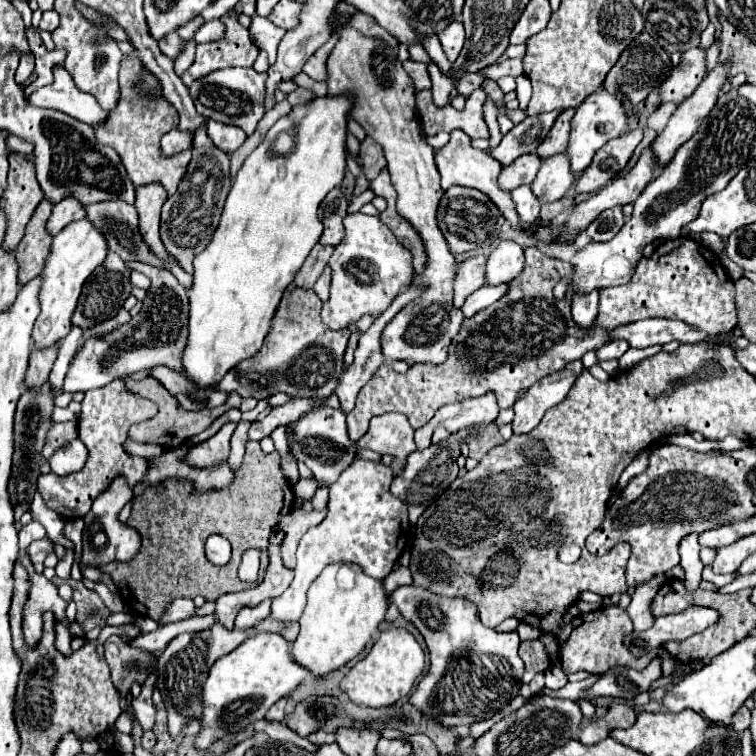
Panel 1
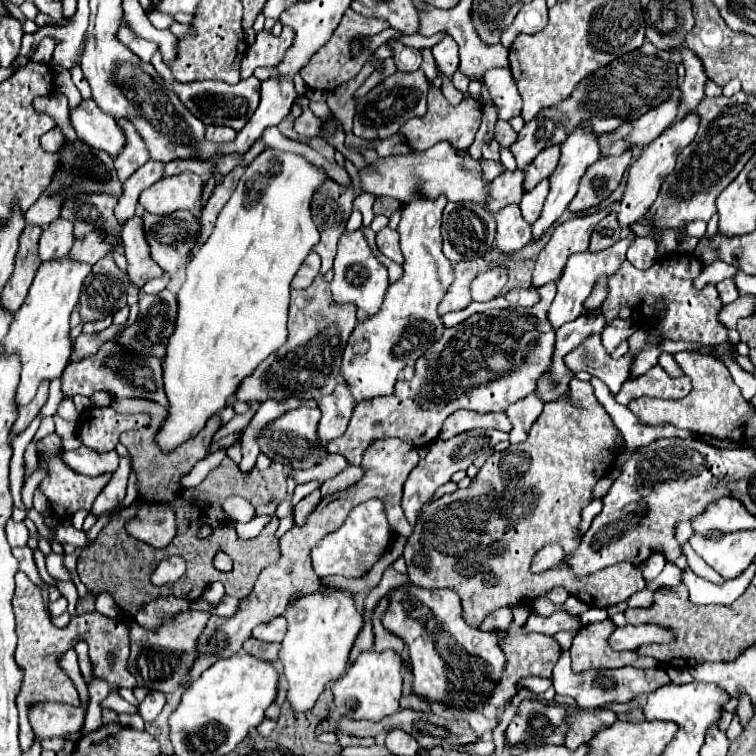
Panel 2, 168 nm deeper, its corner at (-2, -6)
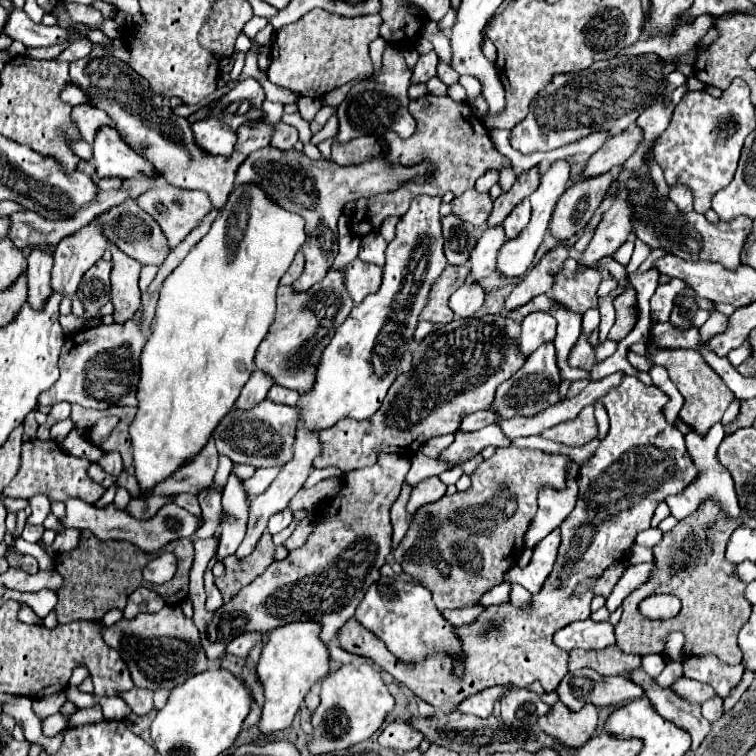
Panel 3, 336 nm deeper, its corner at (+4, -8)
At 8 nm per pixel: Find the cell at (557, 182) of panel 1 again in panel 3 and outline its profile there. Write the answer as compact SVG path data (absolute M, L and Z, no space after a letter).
M524 199L524 201L520 201L520 203L512 209L512 213L504 219L504 229L506 229L508 237L510 237L510 239L516 237L516 235L528 225L528 221L530 221L530 201Z

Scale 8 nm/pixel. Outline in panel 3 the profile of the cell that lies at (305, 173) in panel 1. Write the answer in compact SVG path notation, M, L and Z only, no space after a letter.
M244 183L244 185L236 185L234 191L230 193L224 209L220 211L220 215L216 217L216 221L212 223L210 231L194 245L194 249L186 255L186 259L176 267L176 271L172 271L172 275L164 281L164 287L160 291L160 299L158 299L158 307L156 307L156 319L154 319L154 329L152 335L142 351L140 357L140 385L138 385L138 415L134 419L134 423L130 425L130 437L132 437L132 455L134 455L134 469L136 469L136 479L140 483L142 489L150 489L154 487L158 481L162 481L164 477L172 475L186 459L194 457L194 453L198 453L202 449L202 445L206 445L210 433L214 431L214 427L218 425L218 421L232 409L234 401L240 395L240 389L244 387L244 383L250 379L252 371L254 371L254 355L260 347L260 343L264 341L264 337L268 335L274 317L276 317L276 289L280 283L280 277L288 271L288 267L294 261L294 255L300 251L300 247L306 241L306 233L304 233L304 219L300 215L294 215L286 209L280 209L278 203L274 203L266 191L262 189L262 185L254 185L254 183Z

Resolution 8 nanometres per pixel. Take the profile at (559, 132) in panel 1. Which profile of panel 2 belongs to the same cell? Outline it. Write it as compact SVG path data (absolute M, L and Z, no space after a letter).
M546 147L546 151L542 151L542 155L538 155L526 169L524 169L524 191L534 189L542 179L548 179L556 165L558 165L558 157L560 157L560 147Z

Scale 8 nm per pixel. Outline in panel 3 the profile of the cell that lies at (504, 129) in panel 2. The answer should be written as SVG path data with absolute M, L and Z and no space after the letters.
M512 165L500 169L500 181L498 181L498 183L502 185L502 191L508 191L514 181L516 181L516 171L514 171Z

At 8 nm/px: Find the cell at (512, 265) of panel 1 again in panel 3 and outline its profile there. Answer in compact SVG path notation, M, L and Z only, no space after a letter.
M466 283L450 297L450 309L456 317L472 317L474 311L482 307L484 297L486 291L480 287L480 283Z

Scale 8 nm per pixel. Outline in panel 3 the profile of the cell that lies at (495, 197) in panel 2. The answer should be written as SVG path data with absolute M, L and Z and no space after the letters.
M472 187L462 195L454 197L452 213L472 223L474 227L484 227L488 221L488 215L492 213L492 203L494 199L490 197L490 193L478 193L476 187Z

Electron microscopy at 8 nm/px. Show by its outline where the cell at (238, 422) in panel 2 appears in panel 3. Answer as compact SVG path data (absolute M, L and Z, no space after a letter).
M254 371L252 377L248 379L248 383L244 385L240 397L236 399L234 409L236 409L236 407L238 407L238 409L250 409L250 407L254 407L256 403L262 403L262 401L266 399L266 393L268 393L268 389L272 387L272 383L274 383L274 381L272 381L268 375L260 373L260 371Z

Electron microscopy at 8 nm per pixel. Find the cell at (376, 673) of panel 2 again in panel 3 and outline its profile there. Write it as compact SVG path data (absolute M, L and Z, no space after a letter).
M348 663L330 673L322 681L320 699L322 701L312 715L314 737L308 743L308 749L312 749L312 753L328 753L332 749L344 749L368 739L374 731L380 729L386 715L394 709L394 699L388 693L380 671L368 663Z

